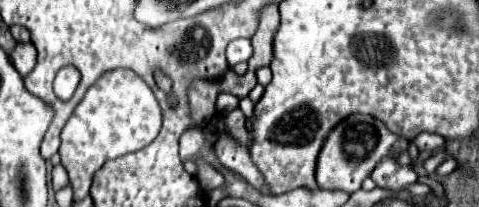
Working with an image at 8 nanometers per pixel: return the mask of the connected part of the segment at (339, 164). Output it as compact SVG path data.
M353 113L347 119L339 121L333 131L327 135L321 153L317 157L317 169L315 169L315 177L321 189L329 189L329 191L359 191L361 183L365 177L369 177L369 173L373 171L373 167L377 165L377 161L385 155L399 155L407 151L407 139L391 133L379 119L371 117L371 115L363 115L363 113Z

